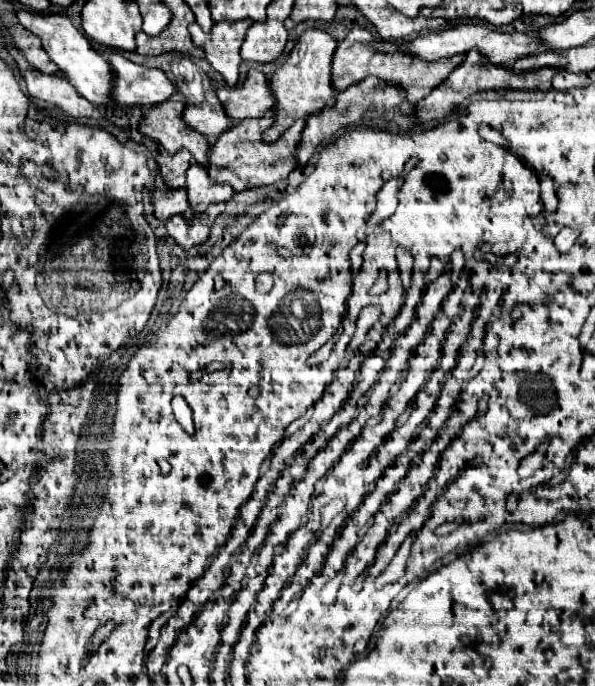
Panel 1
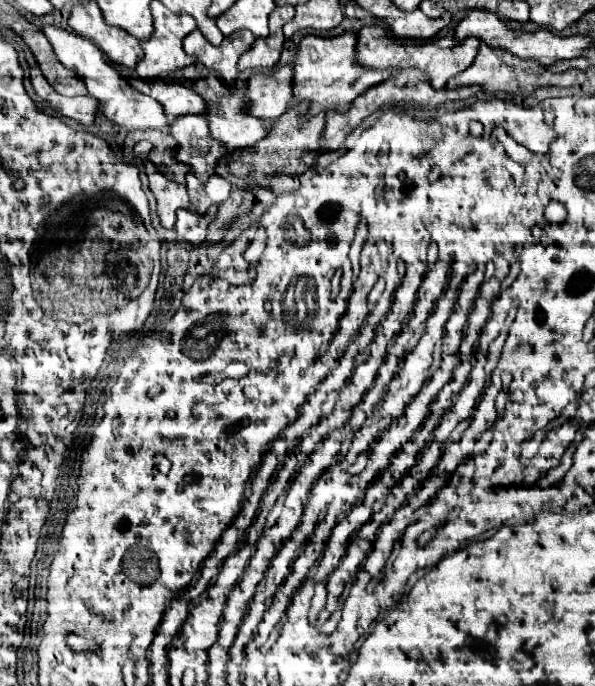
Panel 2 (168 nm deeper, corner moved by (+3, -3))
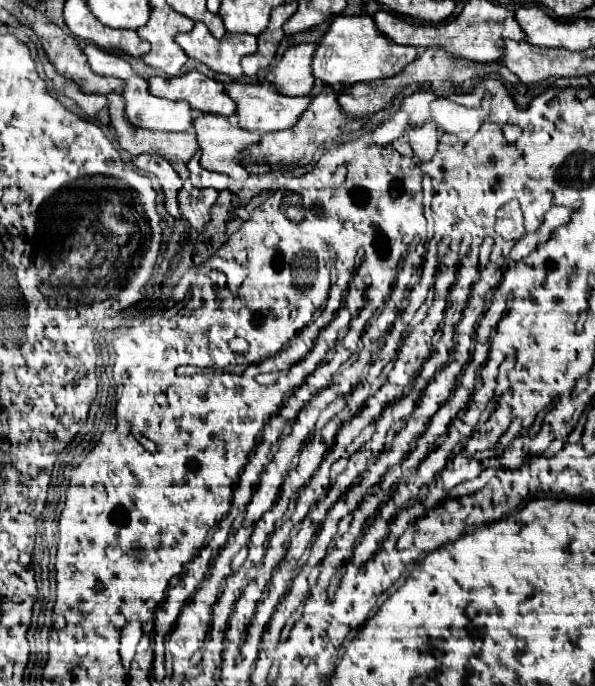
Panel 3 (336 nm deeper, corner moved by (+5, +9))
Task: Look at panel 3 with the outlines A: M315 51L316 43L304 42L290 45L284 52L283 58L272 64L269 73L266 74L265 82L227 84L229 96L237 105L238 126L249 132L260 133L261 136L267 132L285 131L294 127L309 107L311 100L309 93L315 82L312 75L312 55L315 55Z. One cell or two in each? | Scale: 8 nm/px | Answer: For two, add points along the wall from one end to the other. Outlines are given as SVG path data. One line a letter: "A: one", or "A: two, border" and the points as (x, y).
A: two, border (265, 82), (269, 82), (285, 95), (308, 95)

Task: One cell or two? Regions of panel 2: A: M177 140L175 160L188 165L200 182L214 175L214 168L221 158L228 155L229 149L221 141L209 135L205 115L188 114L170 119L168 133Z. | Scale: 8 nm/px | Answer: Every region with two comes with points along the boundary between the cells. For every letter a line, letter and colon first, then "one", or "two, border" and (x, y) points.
A: one

